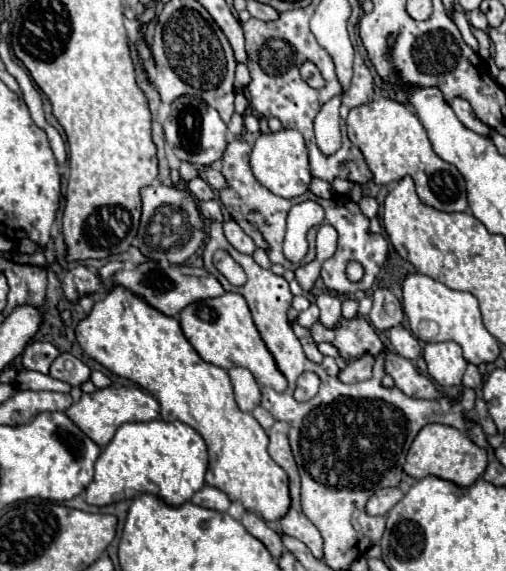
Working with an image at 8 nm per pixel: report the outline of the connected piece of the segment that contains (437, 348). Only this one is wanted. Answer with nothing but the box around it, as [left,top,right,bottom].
[423,343,467,387]

